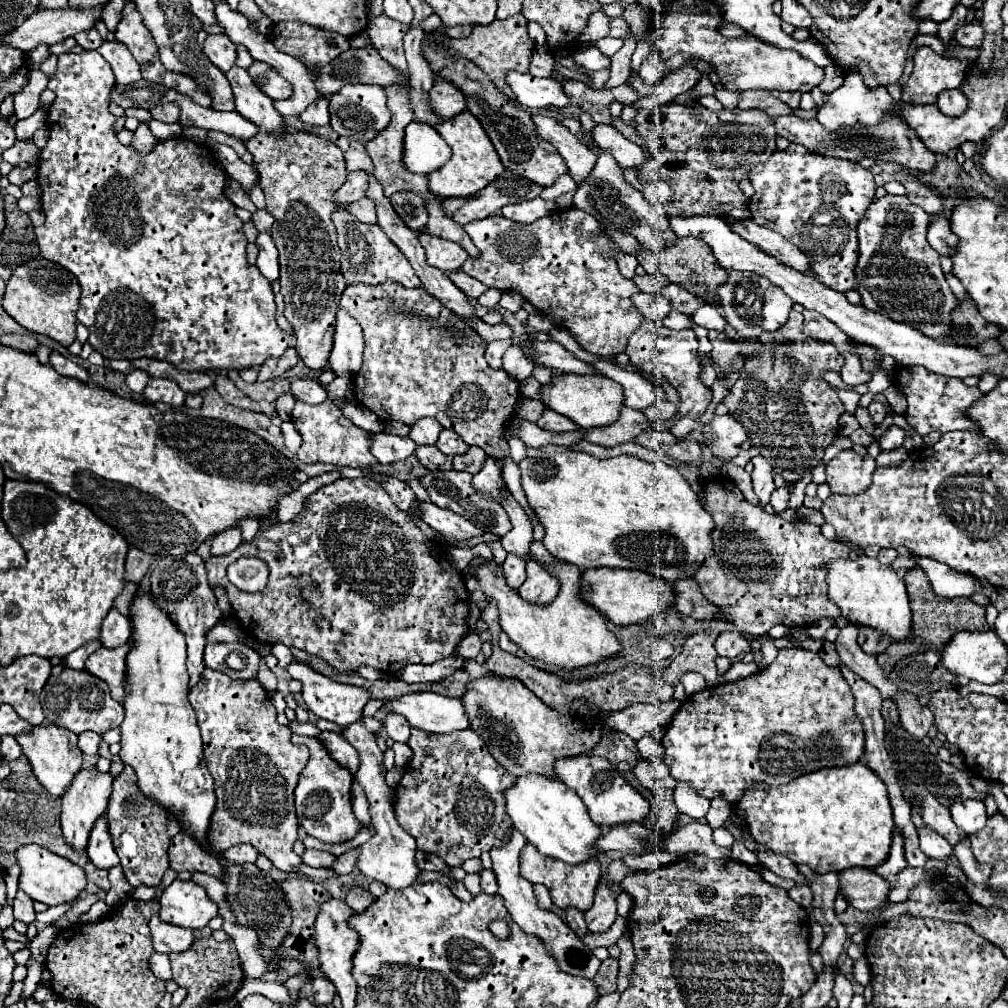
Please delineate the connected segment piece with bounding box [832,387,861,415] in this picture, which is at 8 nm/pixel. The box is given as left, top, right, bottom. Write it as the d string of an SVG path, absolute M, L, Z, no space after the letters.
M832 387L832 388L836 390L836 393L838 394L841 402L844 404L846 411L852 415L855 415L861 395L856 391L852 391L852 390L846 391L843 389L839 389L837 387Z

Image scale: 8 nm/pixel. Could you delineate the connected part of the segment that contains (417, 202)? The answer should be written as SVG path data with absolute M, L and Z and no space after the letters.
M396 192L396 194L390 196L390 202L392 202L396 214L404 220L404 224L408 228L418 232L418 230L422 230L426 226L426 222L428 222L426 200L420 194Z

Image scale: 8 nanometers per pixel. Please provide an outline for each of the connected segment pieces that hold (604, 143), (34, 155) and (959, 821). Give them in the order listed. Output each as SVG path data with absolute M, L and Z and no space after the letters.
M598 124L594 130L592 130L592 136L594 136L594 142L608 154L614 156L614 160L622 166L640 166L646 156L644 156L644 150L640 146L636 146L634 142L626 140L614 126L610 124Z
M16 140L16 144L2 154L2 158L14 166L20 162L36 164L38 162L38 148L28 140Z
M962 800L962 802L954 802L950 806L950 812L952 812L952 818L954 818L954 824L958 828L962 828L966 834L972 834L972 832L978 832L984 828L986 824L986 808L984 808L984 802L980 800Z

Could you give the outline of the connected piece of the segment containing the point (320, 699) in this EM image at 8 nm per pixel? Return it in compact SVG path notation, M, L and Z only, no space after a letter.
M294 662L288 666L288 674L302 682L302 694L304 694L304 702L308 706L308 710L312 714L316 714L318 718L324 718L324 720L330 720L338 726L350 726L354 724L356 720L362 718L362 710L366 706L366 702L370 700L370 694L364 690L364 688L358 688L358 686L350 686L350 684L338 684L318 672L314 672L312 668L300 664L300 662Z

